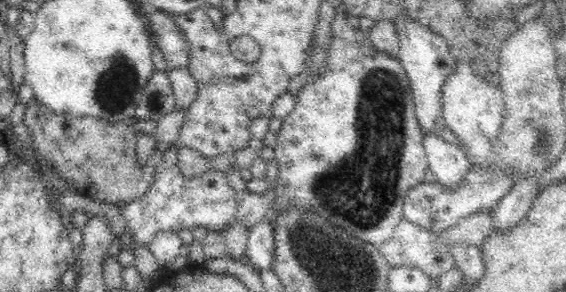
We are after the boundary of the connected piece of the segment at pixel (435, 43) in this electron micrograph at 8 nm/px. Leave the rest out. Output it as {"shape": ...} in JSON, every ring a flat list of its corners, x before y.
{"shape":[[399,17,399,21,395,21,395,30,397,30,399,40,401,40,397,60,409,78,417,120,424,135,427,135,427,133,435,131,434,121,441,117,442,85,456,68,458,61,452,56,449,42,442,35,419,25,417,21]]}

